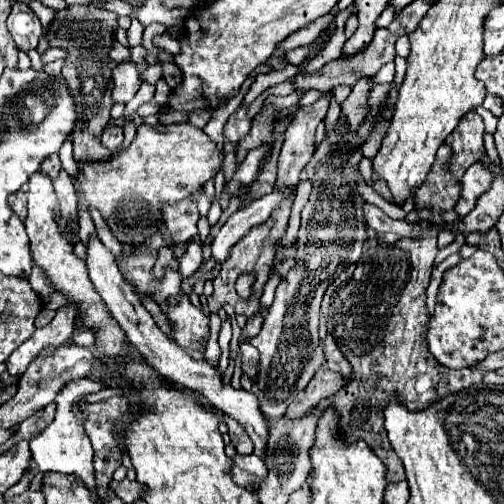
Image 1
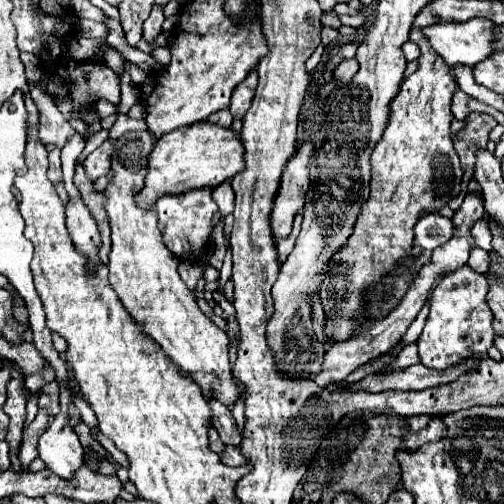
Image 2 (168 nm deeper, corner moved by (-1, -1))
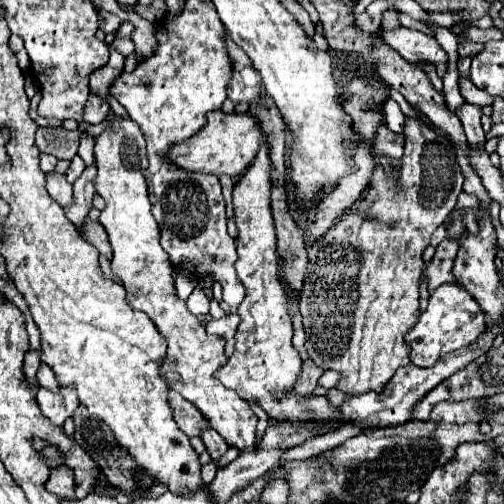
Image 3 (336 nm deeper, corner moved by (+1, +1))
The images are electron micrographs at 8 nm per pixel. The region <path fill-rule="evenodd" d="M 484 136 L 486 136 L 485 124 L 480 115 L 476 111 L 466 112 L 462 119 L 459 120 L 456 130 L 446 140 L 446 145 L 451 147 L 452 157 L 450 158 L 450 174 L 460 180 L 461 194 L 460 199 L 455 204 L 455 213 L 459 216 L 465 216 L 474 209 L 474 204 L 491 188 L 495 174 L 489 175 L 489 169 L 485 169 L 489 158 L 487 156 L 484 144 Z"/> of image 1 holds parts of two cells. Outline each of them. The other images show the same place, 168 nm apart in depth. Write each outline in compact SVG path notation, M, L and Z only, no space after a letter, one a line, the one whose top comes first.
M474 110L466 112L459 120L456 130L446 140L446 145L452 150L450 174L460 180L473 164L485 164L489 161L484 136L485 124L480 115Z
M475 163L463 174L463 178L460 179L461 197L454 207L457 215L468 215L481 195L491 188L496 175L489 175L489 169L485 169L486 167L485 164Z

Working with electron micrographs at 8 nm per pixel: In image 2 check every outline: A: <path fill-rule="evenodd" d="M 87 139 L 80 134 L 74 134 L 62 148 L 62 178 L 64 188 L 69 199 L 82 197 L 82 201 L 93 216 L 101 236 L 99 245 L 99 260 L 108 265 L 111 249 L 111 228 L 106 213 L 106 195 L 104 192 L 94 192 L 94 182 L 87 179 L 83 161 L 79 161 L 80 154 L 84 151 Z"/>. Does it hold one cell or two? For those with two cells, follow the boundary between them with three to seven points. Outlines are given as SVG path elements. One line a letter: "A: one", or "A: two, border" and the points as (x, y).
A: two, border (78, 160), (74, 164), (72, 182), (81, 196)

